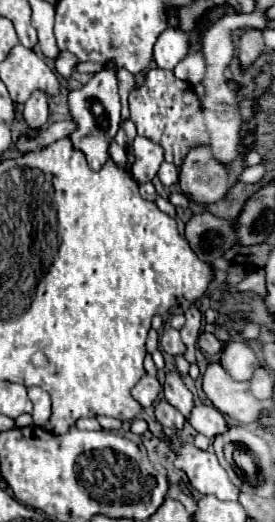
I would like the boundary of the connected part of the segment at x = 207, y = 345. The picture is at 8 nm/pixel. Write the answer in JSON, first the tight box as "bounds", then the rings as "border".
{"bounds":[199,332,221,354],"border":[[[203,332],[199,336],[199,348],[205,352],[205,354],[219,354],[221,352],[221,342],[209,334],[209,332]]]}

